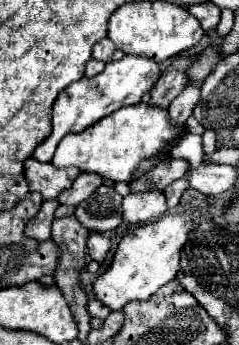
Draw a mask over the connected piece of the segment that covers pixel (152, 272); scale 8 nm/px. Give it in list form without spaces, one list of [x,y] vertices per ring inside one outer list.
[[[165,214],[155,222],[141,224],[127,232],[117,246],[111,266],[93,284],[97,300],[101,300],[101,304],[109,306],[111,310],[121,310],[131,300],[147,300],[153,296],[161,286],[177,276],[181,250],[187,244],[193,226],[195,224],[189,214]]]

